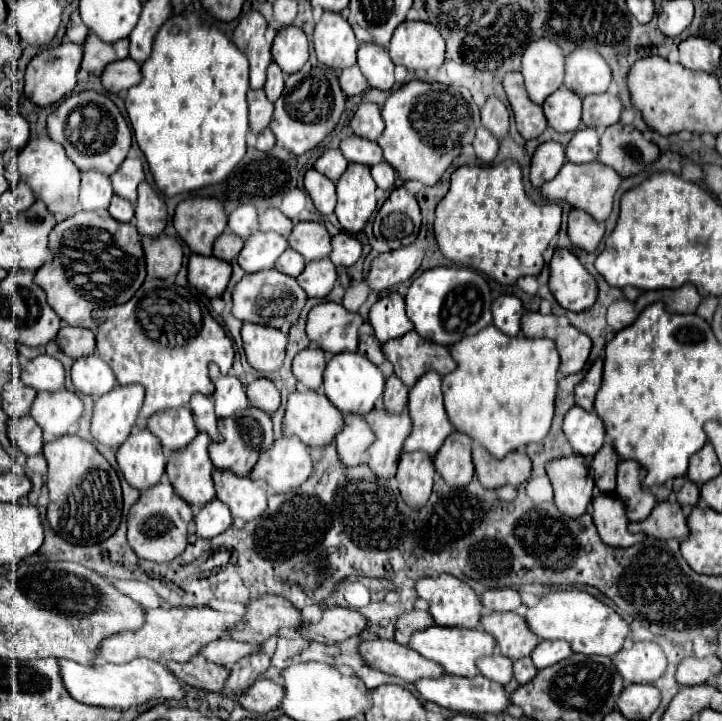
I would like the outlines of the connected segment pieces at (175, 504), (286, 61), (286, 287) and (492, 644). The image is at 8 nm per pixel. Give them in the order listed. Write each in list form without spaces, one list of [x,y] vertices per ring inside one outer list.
[[[164,479],[156,487],[142,491],[140,499],[132,505],[126,525],[128,525],[128,543],[140,559],[164,563],[178,557],[188,541],[188,523],[192,521],[190,505],[176,495],[174,487]]]
[[[282,27],[272,43],[272,59],[284,75],[292,75],[308,61],[308,39],[298,27]]]
[[[266,269],[258,273],[246,273],[240,283],[232,291],[232,313],[236,319],[244,323],[258,323],[274,327],[282,333],[288,333],[288,329],[298,321],[300,311],[306,303],[306,293],[296,283],[294,277],[278,271],[278,269]]]
[[[432,625],[426,631],[414,633],[410,639],[410,647],[418,651],[422,657],[440,663],[448,675],[458,675],[458,677],[476,677],[480,675],[476,661],[482,657],[488,657],[496,649],[496,639],[486,633],[484,629],[460,629],[460,627],[438,627]]]

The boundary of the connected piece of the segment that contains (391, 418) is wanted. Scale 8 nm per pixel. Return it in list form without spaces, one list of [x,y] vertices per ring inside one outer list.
[[[372,409],[366,415],[366,421],[376,435],[376,441],[366,451],[366,465],[374,471],[376,477],[390,479],[396,475],[402,445],[412,431],[410,415],[388,415],[384,409]]]

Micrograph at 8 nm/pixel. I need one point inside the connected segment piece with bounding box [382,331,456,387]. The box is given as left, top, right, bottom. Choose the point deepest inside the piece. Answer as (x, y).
(412, 356)

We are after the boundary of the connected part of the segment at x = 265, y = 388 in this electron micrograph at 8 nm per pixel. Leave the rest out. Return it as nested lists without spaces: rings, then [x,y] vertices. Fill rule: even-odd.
[[[256,379],[246,387],[248,401],[252,407],[258,407],[266,413],[274,413],[280,407],[280,391],[270,379]]]

